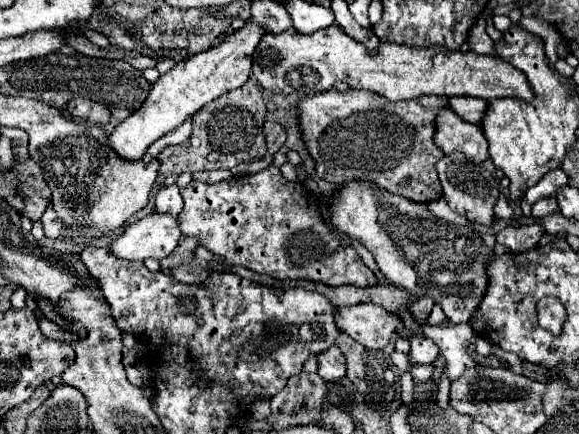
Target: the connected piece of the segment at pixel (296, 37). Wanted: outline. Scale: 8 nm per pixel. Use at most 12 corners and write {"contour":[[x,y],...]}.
{"contour":[[336,23],[266,33],[252,71],[266,91],[336,81],[384,95],[536,97],[500,57],[382,43]]}

